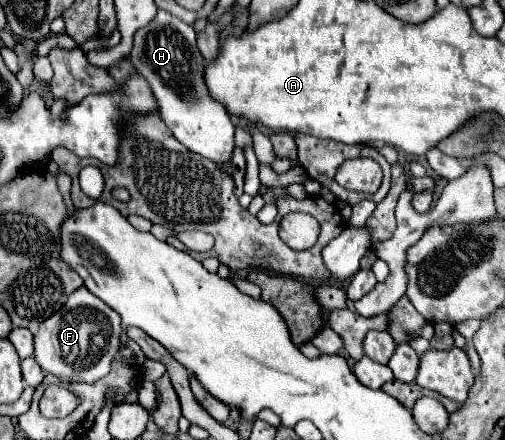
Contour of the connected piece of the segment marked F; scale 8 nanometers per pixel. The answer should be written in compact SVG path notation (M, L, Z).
M80 287L68 295L68 301L52 317L40 323L40 329L34 335L34 347L34 359L42 371L64 381L94 383L110 373L110 363L118 353L120 317L116 317L104 301Z

